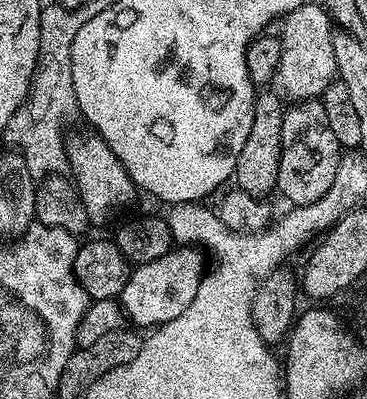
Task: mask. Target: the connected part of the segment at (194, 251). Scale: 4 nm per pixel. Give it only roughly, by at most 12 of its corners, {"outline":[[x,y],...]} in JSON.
{"outline":[[182,245],[137,264],[118,301],[155,329],[194,301],[203,252]]}

